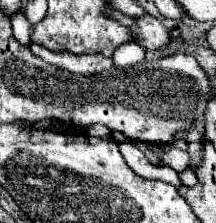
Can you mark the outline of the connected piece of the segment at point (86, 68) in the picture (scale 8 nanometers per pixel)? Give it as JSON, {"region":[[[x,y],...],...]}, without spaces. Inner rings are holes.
{"region":[[[30,45],[30,51],[44,59],[50,65],[62,67],[72,73],[80,75],[96,75],[112,65],[112,59],[106,59],[102,55],[70,55],[70,53],[52,53],[42,45]]]}

